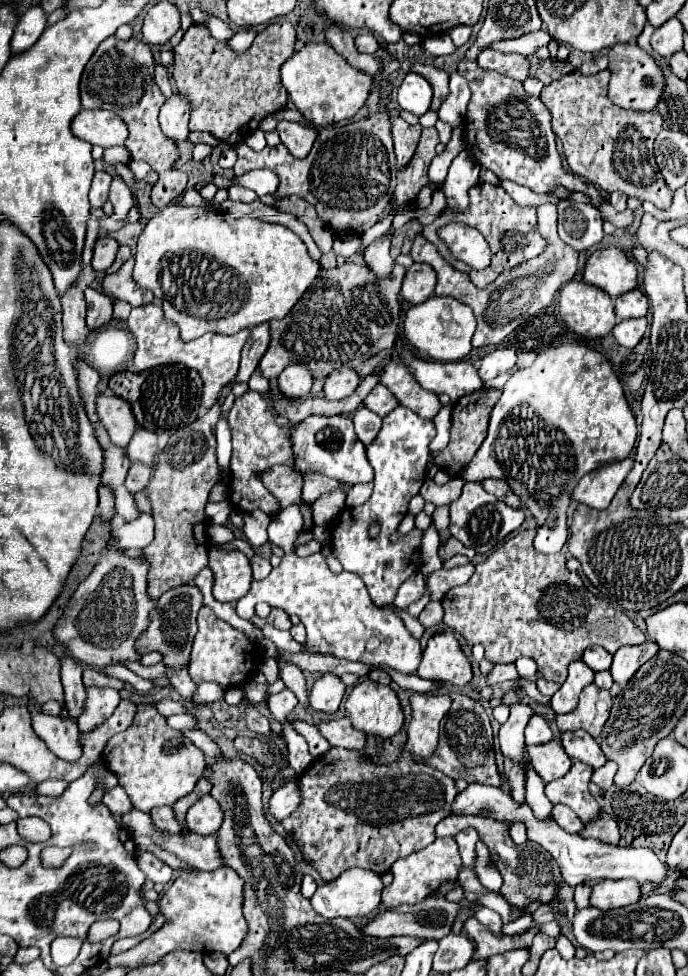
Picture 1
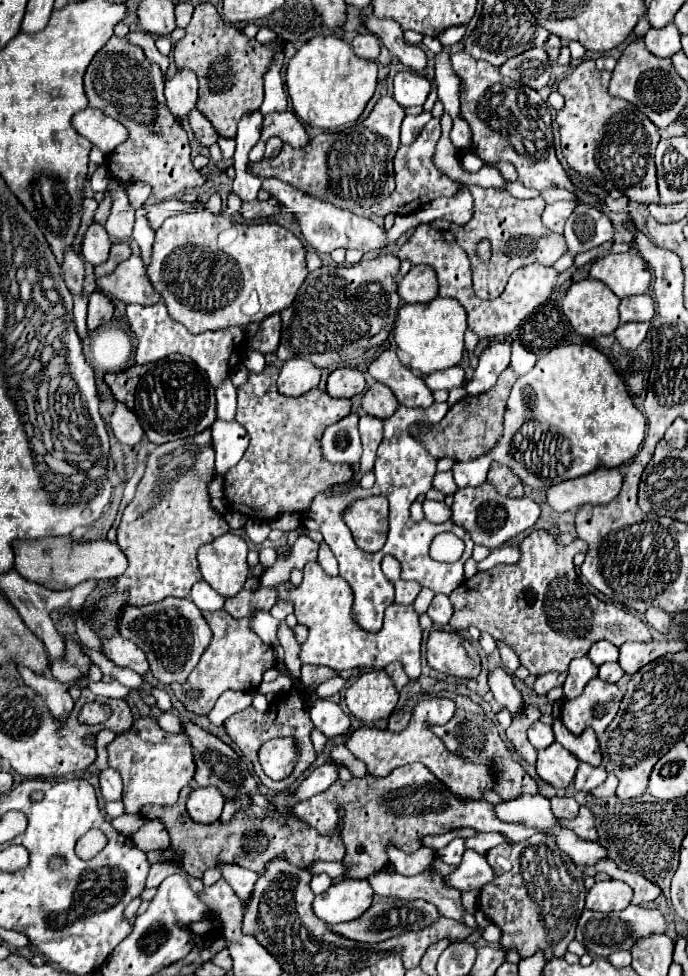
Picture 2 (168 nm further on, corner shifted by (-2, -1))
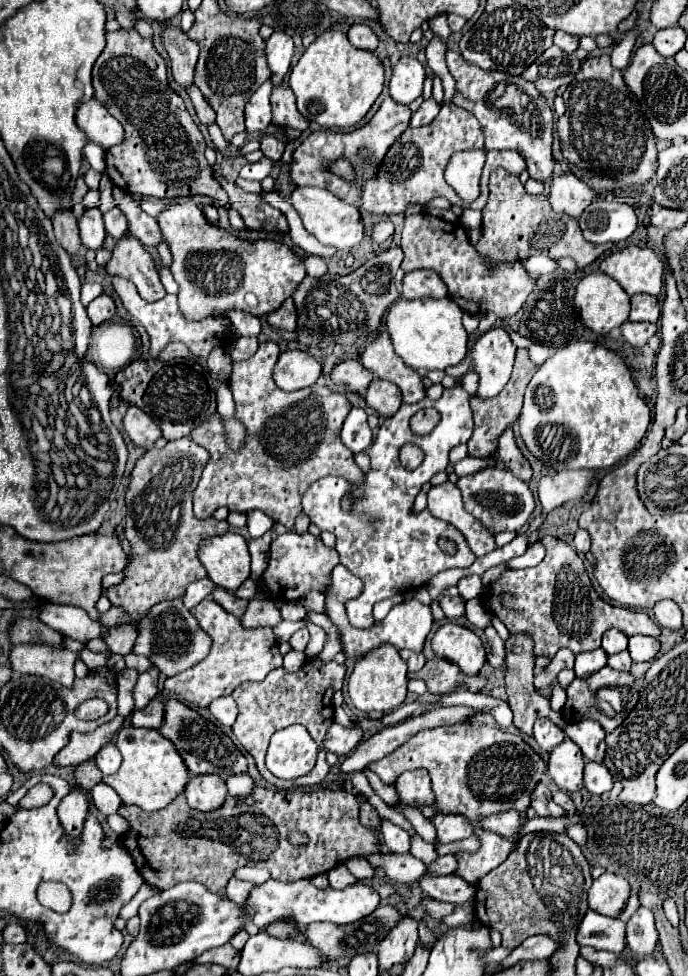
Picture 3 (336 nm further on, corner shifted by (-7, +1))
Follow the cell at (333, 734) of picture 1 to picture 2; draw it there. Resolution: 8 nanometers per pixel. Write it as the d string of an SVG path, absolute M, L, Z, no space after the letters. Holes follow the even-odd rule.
M429 696L419 700L413 710L411 710L411 720L409 726L395 734L389 730L377 730L373 726L361 726L357 730L353 730L349 734L349 738L345 740L345 746L359 758L365 762L367 772L375 774L375 776L387 776L391 770L405 766L409 762L421 762L425 764L443 784L447 784L447 788L451 792L455 792L461 798L481 798L481 790L491 790L487 788L487 768L483 766L475 766L475 764L467 764L463 758L447 752L447 748L443 746L441 738L437 734L433 734L433 726L445 724L455 712L455 702L449 698L437 698L437 696Z

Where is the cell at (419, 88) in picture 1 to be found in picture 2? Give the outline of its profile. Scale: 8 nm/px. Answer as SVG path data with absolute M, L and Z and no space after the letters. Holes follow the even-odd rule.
M401 70L397 76L395 76L395 92L393 92L393 98L403 106L403 108L409 108L409 106L423 106L427 96L429 96L429 80L425 76L419 76L417 72L411 72L411 70Z

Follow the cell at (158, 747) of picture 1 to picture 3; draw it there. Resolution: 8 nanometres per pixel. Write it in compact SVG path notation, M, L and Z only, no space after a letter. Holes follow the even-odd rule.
M124 726L116 734L116 746L122 754L122 766L116 774L104 778L102 782L118 792L122 804L134 804L144 812L156 812L166 808L176 798L176 794L184 790L188 782L188 770L180 754L176 754L176 748L170 746L170 742L166 742L158 730Z

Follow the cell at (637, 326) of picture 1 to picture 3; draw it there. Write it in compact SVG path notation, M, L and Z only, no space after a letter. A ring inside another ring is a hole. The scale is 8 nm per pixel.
M624 322L620 326L624 340L634 348L642 348L648 342L648 338L656 334L656 330L658 330L658 326L650 324L650 322Z

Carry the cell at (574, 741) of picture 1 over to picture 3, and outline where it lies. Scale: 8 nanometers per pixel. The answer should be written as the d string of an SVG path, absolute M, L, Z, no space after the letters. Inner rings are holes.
M580 720L580 722L570 722L564 728L566 736L576 742L584 754L586 760L592 762L602 762L604 760L604 736L606 732L596 720Z

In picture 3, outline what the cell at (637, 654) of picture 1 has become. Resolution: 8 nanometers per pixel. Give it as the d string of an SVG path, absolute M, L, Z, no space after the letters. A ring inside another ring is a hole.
M630 636L628 650L630 650L634 662L648 662L648 660L656 658L656 654L660 650L660 642L658 642L658 638L650 638L650 636Z

